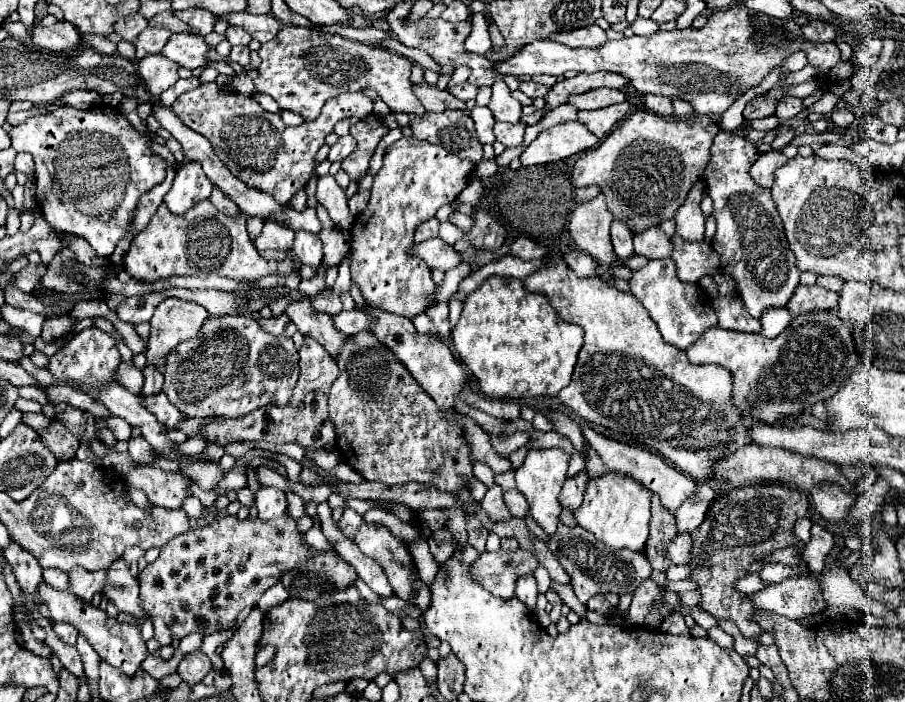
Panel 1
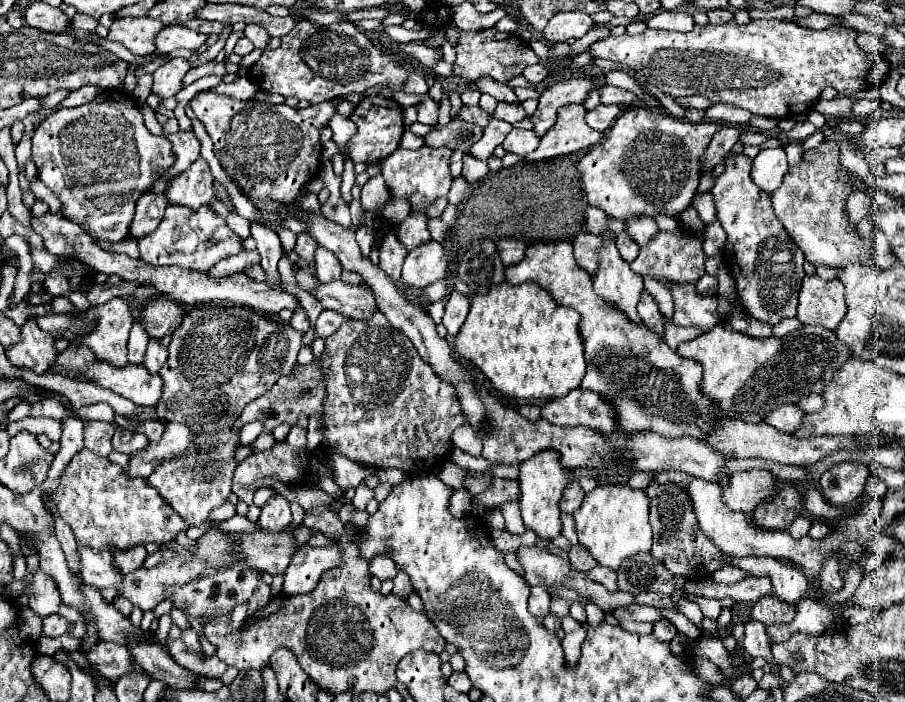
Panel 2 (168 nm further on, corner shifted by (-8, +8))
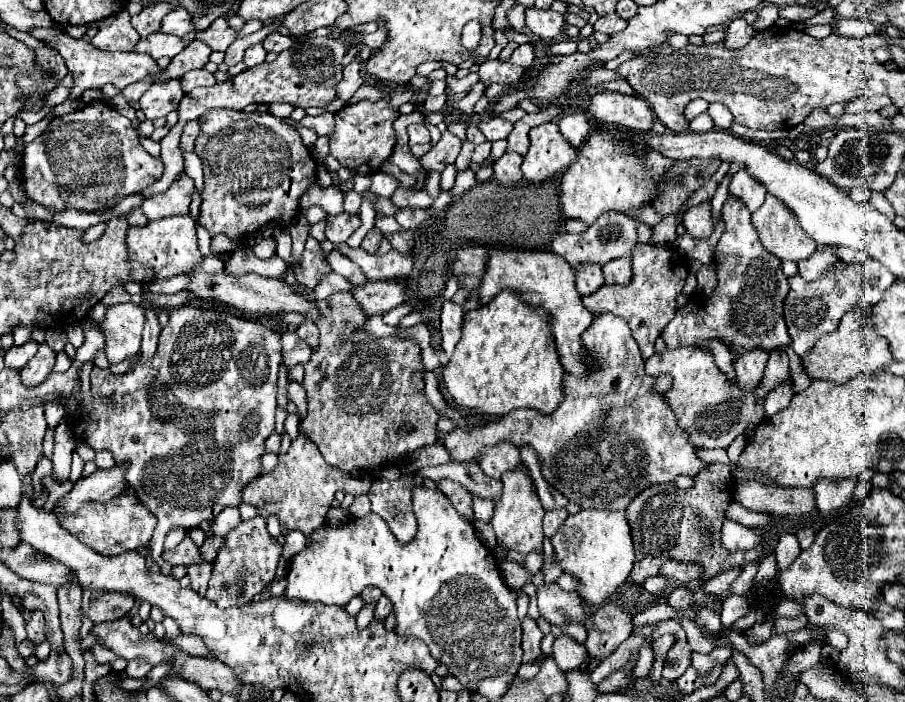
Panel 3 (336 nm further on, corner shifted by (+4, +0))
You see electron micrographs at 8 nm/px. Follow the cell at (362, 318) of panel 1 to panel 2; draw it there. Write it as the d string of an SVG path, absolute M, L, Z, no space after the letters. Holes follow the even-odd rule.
M321 311L319 319L315 321L315 337L329 337L333 331L337 331L337 327L341 327L341 323L345 323L345 317L337 315L335 311Z

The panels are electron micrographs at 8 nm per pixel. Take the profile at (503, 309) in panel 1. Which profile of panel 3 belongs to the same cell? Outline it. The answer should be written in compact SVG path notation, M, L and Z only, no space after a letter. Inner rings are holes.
M501 291L487 305L465 313L461 339L449 363L443 367L443 381L451 397L459 405L487 415L507 415L509 411L521 407L537 409L541 413L553 413L557 409L557 403L561 403L563 399L563 379L565 369L561 367L553 335L549 331L549 313L541 311L541 307L535 309L527 303L521 303L521 299L513 295L513 291Z

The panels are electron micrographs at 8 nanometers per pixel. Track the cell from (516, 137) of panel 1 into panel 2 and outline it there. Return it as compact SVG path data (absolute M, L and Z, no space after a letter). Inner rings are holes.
M511 129L511 133L503 141L503 149L509 153L515 153L519 157L525 157L527 153L531 153L537 147L537 143L539 143L539 139L533 135L533 131Z

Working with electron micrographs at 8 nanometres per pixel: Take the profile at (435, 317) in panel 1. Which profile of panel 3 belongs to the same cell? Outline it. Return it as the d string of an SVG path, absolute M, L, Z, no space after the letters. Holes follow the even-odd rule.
M445 301L441 309L441 347L447 355L453 353L459 337L461 337L461 323L463 323L463 309L453 301Z

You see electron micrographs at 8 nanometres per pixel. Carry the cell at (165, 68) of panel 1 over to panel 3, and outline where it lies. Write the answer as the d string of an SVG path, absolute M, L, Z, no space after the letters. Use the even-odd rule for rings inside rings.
M169 79L169 83L153 83L139 99L139 105L141 105L141 111L145 113L145 117L153 121L153 119L165 117L169 111L177 109L181 97L183 97L183 91L181 91L179 81Z

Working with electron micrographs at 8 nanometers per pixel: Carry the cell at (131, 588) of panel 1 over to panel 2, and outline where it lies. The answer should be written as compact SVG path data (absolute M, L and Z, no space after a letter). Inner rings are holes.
M77 545L77 553L79 553L79 575L87 585L95 589L105 587L119 589L123 575L111 565L109 551Z

